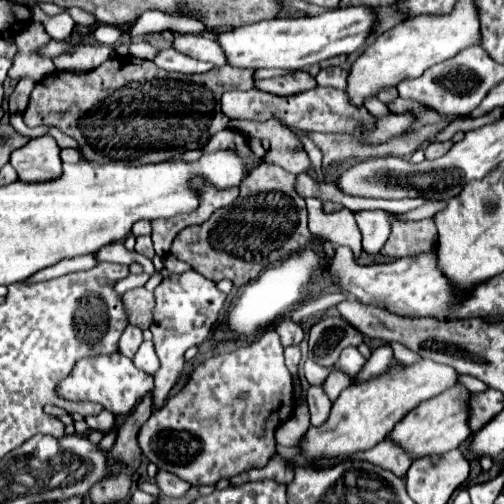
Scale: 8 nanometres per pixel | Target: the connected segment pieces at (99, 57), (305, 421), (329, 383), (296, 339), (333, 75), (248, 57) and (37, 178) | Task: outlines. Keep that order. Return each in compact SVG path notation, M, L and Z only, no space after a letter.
M86 42L72 52L72 56L60 56L54 60L58 70L92 70L106 62L114 54L114 46L104 46L98 42Z
M300 395L300 403L295 407L294 419L280 425L276 430L276 442L282 446L297 446L310 426L310 414L306 396Z
M334 368L334 370L328 374L326 382L324 382L324 390L326 390L326 394L328 394L330 400L336 400L336 396L338 396L344 388L348 388L348 386L350 386L350 376L348 376L344 370L340 370L340 368Z
M280 320L274 326L274 330L280 336L280 342L282 342L284 348L288 348L288 346L300 346L300 342L304 338L304 332L302 332L300 324L296 324L292 320Z
M340 66L322 68L316 76L316 82L318 82L318 86L332 86L332 88L344 90L346 88L346 76L348 76L348 72L342 70Z
M364 6L334 8L320 16L288 14L284 18L262 20L256 24L246 24L230 28L218 34L218 44L224 50L226 62L230 66L242 68L282 68L300 70L318 64L332 56L346 56L366 44L370 28L374 24L374 14Z
M50 134L32 138L28 144L14 150L10 164L22 182L50 182L62 174L60 148Z

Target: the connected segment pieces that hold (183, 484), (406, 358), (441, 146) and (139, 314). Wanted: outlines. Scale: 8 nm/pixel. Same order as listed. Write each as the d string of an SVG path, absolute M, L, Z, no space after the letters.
M158 470L156 484L160 486L160 492L164 496L170 496L170 498L180 498L188 492L188 482L186 480L180 480L178 476L172 476L170 472L164 472L164 470Z
M392 342L391 346L393 349L394 358L404 365L414 364L422 358L420 354L411 351L409 348L400 343Z
M453 141L431 142L425 149L425 158L435 160L442 157L453 146Z
M134 288L134 290L126 292L122 298L124 298L124 304L130 314L130 324L142 326L142 322L150 320L150 314L152 314L156 302L154 302L154 296L148 294L146 288Z

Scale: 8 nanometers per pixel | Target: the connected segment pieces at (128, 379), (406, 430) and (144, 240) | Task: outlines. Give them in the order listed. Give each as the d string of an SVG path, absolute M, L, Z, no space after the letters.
M116 352L112 356L92 356L88 360L80 360L80 364L76 364L72 376L68 376L66 380L62 380L56 386L56 394L70 402L100 402L106 410L110 410L118 416L126 416L134 410L134 406L146 394L152 392L152 388L154 388L152 376L146 374L144 370L136 368L130 358Z
M456 384L454 388L422 402L394 426L394 430L388 434L388 440L394 442L396 446L400 446L402 450L410 452L414 458L444 454L444 452L450 452L450 450L462 446L470 436L468 396L470 396L470 392L464 386Z
M138 236L136 238L136 252L144 254L146 258L154 256L154 248L152 248L152 238L150 236Z

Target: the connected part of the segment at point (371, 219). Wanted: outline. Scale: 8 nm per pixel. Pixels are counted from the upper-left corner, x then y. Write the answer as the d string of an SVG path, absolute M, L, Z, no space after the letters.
M376 210L376 212L356 212L356 222L362 232L362 248L366 254L378 254L380 248L384 246L388 234L390 234L390 224L388 224L388 212Z

